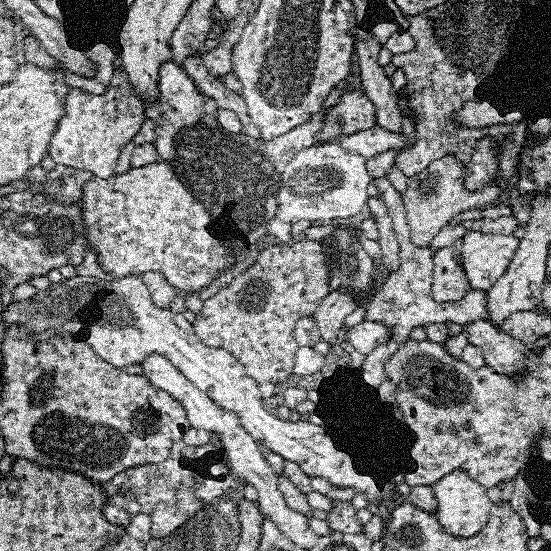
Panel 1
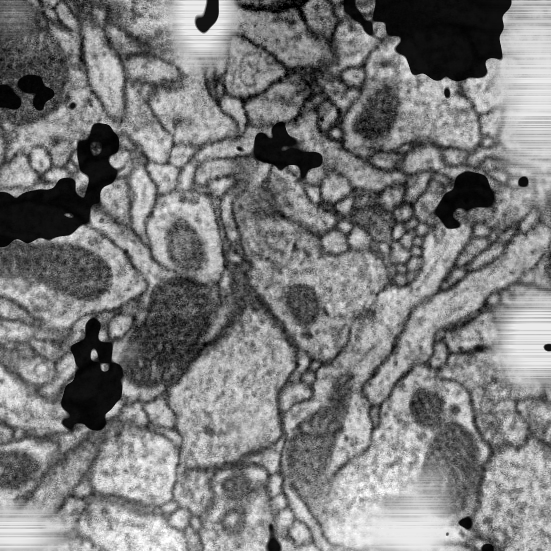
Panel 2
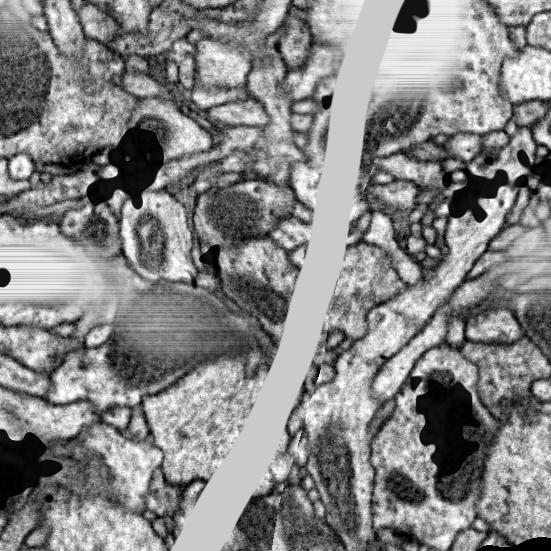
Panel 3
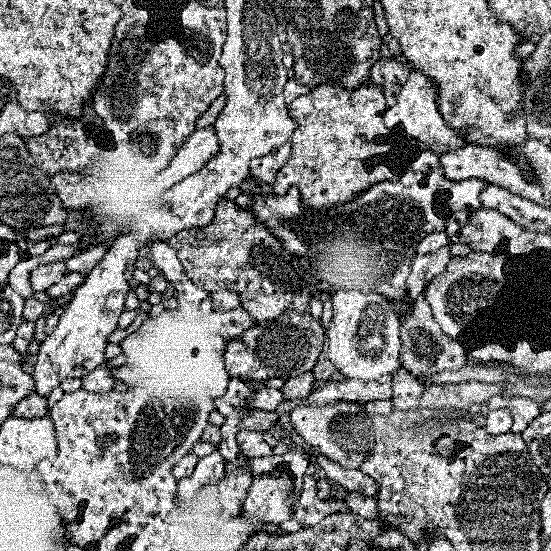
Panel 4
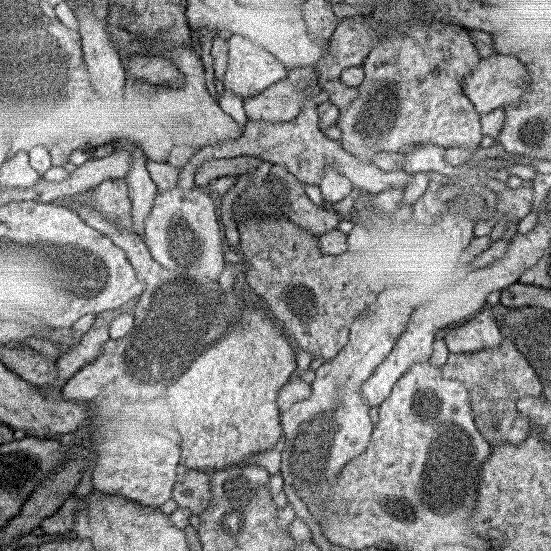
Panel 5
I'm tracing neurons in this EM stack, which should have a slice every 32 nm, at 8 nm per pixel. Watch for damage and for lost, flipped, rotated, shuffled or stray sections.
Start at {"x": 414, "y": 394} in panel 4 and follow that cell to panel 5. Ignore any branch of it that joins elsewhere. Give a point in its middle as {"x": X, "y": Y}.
{"x": 143, "y": 191}

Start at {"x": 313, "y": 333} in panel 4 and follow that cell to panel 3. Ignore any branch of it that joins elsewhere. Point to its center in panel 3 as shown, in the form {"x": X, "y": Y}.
{"x": 225, "y": 217}

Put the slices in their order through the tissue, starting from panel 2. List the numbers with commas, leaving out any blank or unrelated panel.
2, 5, 1, 3, 4

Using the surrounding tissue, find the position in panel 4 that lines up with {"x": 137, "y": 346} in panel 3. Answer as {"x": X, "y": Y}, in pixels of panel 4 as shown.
{"x": 398, "y": 229}

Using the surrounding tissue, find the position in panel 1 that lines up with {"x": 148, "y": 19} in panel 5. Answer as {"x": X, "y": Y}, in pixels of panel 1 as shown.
{"x": 535, "y": 155}

